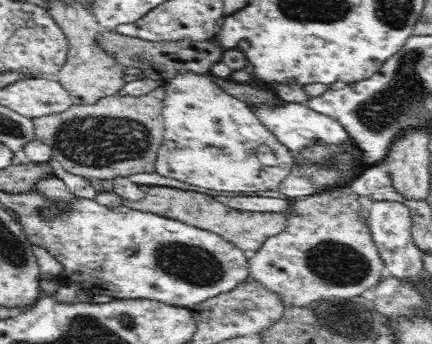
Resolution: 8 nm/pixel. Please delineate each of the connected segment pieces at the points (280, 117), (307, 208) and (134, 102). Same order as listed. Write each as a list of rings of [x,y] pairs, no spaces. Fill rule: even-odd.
[[[286,103],[285,106],[282,107],[264,106],[261,110],[254,113],[262,121],[262,124],[265,124],[265,127],[269,128],[274,133],[274,136],[292,151],[294,163],[300,164],[300,166],[306,161],[300,154],[300,150],[302,150],[306,144],[317,141],[320,144],[327,142],[328,144],[338,144],[342,146],[343,143],[348,140],[348,134],[346,134],[345,128],[338,120],[334,117],[310,110],[310,108],[306,107],[303,103]]]
[[[342,189],[334,194],[312,195],[291,200],[289,208],[282,213],[284,230],[277,236],[266,238],[256,252],[247,258],[248,272],[262,286],[272,292],[280,292],[285,307],[306,307],[320,299],[354,299],[380,281],[385,261],[374,243],[364,206],[358,192]]]
[[[162,83],[146,94],[136,96],[119,94],[105,96],[94,104],[70,104],[64,112],[38,116],[32,119],[36,138],[52,148],[52,158],[58,160],[66,172],[91,178],[111,180],[118,176],[130,177],[131,174],[154,173],[156,154],[164,138],[163,102],[165,88]]]

